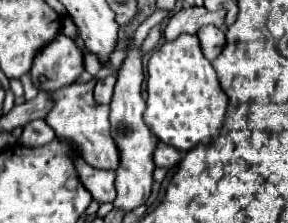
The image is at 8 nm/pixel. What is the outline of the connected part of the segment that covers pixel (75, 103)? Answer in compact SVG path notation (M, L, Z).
M115 50L110 55L109 61L99 74L87 82L87 84L69 84L61 90L49 92L53 100L53 108L45 116L45 122L55 130L55 136L63 142L67 142L71 148L77 150L77 154L91 166L103 168L103 170L115 170L119 166L119 150L109 134L109 106L99 106L93 100L93 86L97 78L105 78L114 74L127 55L126 50Z

